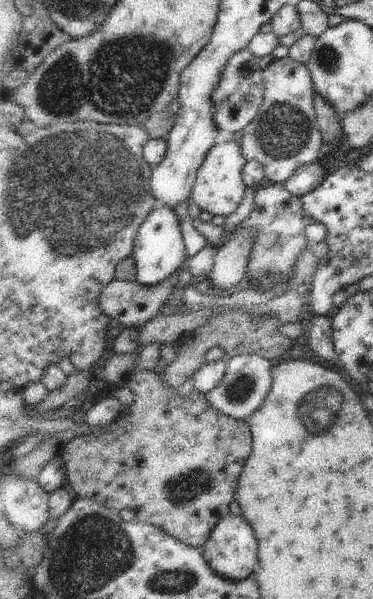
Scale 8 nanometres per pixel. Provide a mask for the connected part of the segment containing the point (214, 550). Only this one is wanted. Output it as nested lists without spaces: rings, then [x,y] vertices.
[[[245,516],[226,517],[215,528],[211,539],[203,549],[205,557],[218,574],[236,582],[242,582],[255,576],[259,564],[259,539]]]

